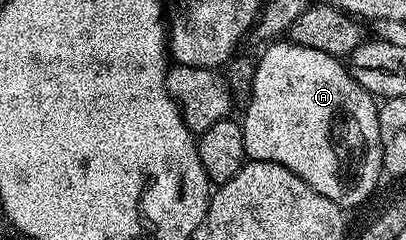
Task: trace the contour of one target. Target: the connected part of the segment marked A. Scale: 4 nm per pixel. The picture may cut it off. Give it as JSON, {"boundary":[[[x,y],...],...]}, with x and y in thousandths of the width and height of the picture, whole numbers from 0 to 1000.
{"boundary":[[[680,167],[653,188],[648,208],[650,229],[643,233],[640,263],[633,267],[631,296],[621,308],[621,396],[611,408],[611,446],[601,458],[601,492],[596,488],[603,646],[626,675],[672,675],[714,700],[714,717],[724,717],[744,750],[754,750],[754,767],[764,767],[764,783],[773,783],[773,800],[793,800],[793,817],[803,817],[803,833],[823,833],[823,850],[833,850],[840,867],[892,854],[924,800],[946,708],[941,583],[933,579],[929,413],[872,338],[855,271],[840,246],[813,233],[803,217],[783,217],[783,200],[744,200],[744,183]]]}

